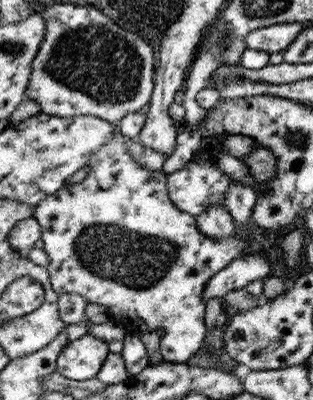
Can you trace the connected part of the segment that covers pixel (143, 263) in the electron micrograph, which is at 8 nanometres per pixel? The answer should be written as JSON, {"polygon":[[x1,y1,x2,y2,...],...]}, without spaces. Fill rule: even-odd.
{"polygon":[[118,128,118,131,112,137,112,141,108,141,106,145,102,145,94,153,93,158,90,159,90,162,87,164,88,172,83,181,65,186,63,190,59,190,55,195,44,199,37,206,35,217,44,227,45,250,51,259,49,269,52,275,54,289,61,296,73,293,83,297,88,304,105,306,110,313,111,320,123,327,128,323,135,323,137,325,137,331,140,332,163,331,163,336,160,338,161,360,175,363,187,362,191,359,191,355,195,351,201,349,203,339,205,339,205,333,207,333,207,329,205,329,205,303,203,303,205,287,212,280,213,275,224,270,228,266,228,263,240,257,243,249,249,243,249,238,247,236,246,239,241,239,239,236,236,237,236,233,234,232,233,235,224,237,224,239,211,239,204,232,201,232,199,225,196,223,196,216,191,215,189,212,181,211,173,201,169,201,169,197,167,197,168,177,165,177,165,173,161,173,159,170,141,167,128,152,128,147,126,146,128,141,129,138,125,137]]}

